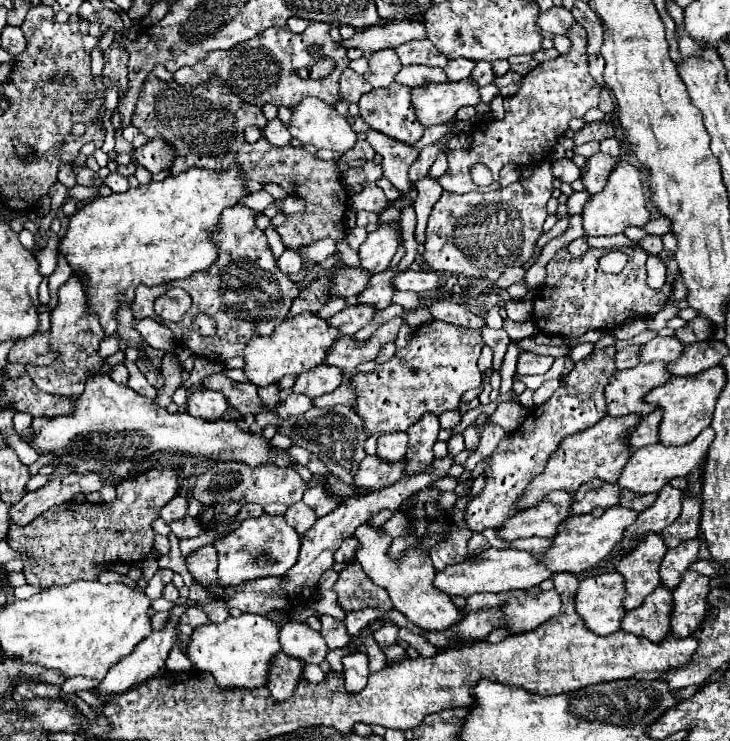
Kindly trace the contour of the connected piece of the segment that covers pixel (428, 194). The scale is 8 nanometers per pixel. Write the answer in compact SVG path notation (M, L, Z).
M423 178L421 182L415 184L417 188L417 198L413 202L413 208L417 212L417 228L415 228L415 240L419 244L425 242L425 226L427 226L427 216L431 212L431 206L435 204L435 200L441 196L443 188L439 186L437 178Z

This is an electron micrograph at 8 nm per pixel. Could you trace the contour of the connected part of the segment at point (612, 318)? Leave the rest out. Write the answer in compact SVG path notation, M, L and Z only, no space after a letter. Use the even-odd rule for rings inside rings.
M563 248L555 254L555 258L547 264L547 278L543 286L537 290L533 300L533 318L541 332L577 338L589 330L615 330L623 326L625 320L657 314L665 300L671 296L673 288L663 286L661 290L653 290L647 286L645 260L647 254L641 248L621 248L629 260L627 266L619 274L605 274L599 268L599 258L609 252L609 248L589 248L583 258L571 258L571 254Z

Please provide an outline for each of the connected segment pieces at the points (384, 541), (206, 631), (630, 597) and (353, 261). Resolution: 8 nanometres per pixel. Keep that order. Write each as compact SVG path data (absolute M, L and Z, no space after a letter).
M361 524L355 530L355 538L359 540L355 560L361 564L361 568L371 578L373 584L387 590L395 610L405 614L407 620L411 620L415 626L423 630L447 630L449 626L455 626L461 620L461 614L451 602L451 598L433 585L437 571L425 550L407 550L403 558L393 560L387 554L387 548L391 546L393 538L385 534L383 528L375 528L371 524Z
M241 614L239 618L227 618L221 624L209 624L209 626L199 626L199 630L193 630L191 642L187 644L187 658L191 660L191 666L209 672L215 676L215 682L219 688L259 688L267 684L267 672L269 672L269 662L275 656L275 652L281 650L279 644L279 626L275 626L269 618L265 616L255 616L255 614Z
M647 534L637 548L633 548L627 556L623 556L615 570L625 578L627 596L623 598L623 608L637 608L645 596L649 596L659 586L659 564L667 546L663 544L659 534Z
M346 240L337 243L337 251L340 252L342 261L347 266L360 267L359 255L354 251Z

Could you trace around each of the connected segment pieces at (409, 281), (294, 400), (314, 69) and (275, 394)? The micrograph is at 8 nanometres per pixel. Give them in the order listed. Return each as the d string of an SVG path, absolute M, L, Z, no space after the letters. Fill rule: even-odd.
M405 270L403 274L399 274L399 278L395 278L395 282L391 282L391 286L395 286L395 290L403 290L403 292L417 292L421 294L423 290L433 290L439 286L439 276L435 272L413 272L413 270Z
M289 394L285 398L285 402L281 402L273 408L273 414L277 414L279 418L291 418L291 416L305 414L311 408L313 408L311 398L307 398L305 394Z
M321 58L321 60L317 60L317 62L311 66L311 70L309 70L309 68L297 70L297 74L299 74L301 78L325 78L325 74L329 74L331 70L335 70L335 62L329 60L329 58Z
M271 384L271 386L267 386L267 388L261 388L259 390L259 396L263 398L263 402L267 404L267 406L275 406L277 402L279 402L279 384Z

